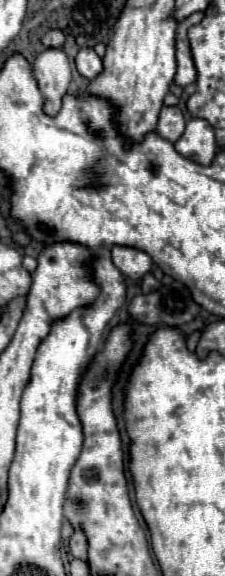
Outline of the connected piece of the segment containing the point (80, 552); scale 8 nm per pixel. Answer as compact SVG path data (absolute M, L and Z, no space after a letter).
M76 530L70 538L70 552L74 558L86 560L86 536L82 530Z

